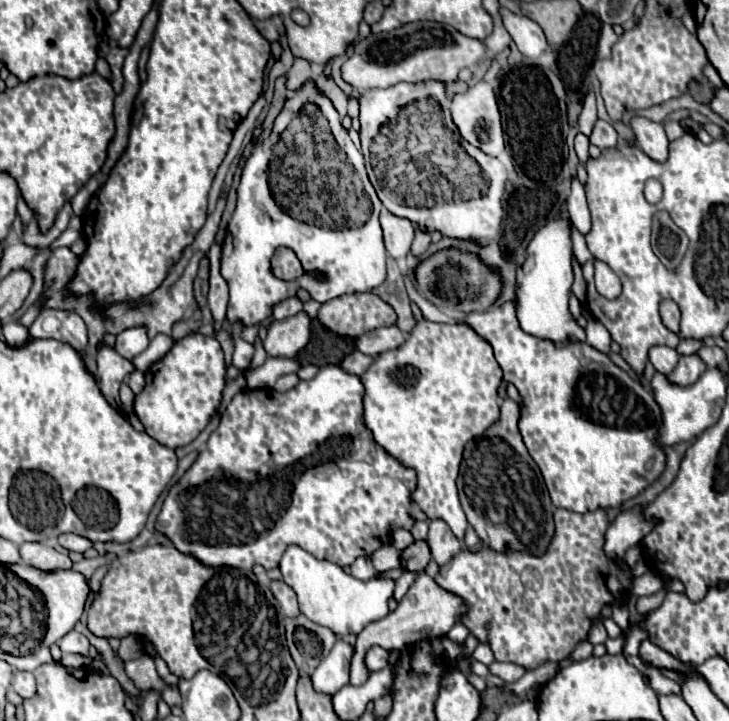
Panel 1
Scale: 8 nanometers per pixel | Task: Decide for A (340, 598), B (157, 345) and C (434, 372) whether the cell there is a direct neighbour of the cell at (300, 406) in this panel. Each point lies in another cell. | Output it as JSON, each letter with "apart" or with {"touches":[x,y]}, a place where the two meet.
{"A":{"touches":[311,555]},"B":"apart","C":{"touches":[381,445]}}

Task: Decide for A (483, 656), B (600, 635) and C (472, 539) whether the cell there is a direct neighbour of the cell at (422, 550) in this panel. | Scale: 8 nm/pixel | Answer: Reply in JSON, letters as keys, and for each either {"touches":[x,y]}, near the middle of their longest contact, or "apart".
{"A":"apart","B":"apart","C":"apart"}

